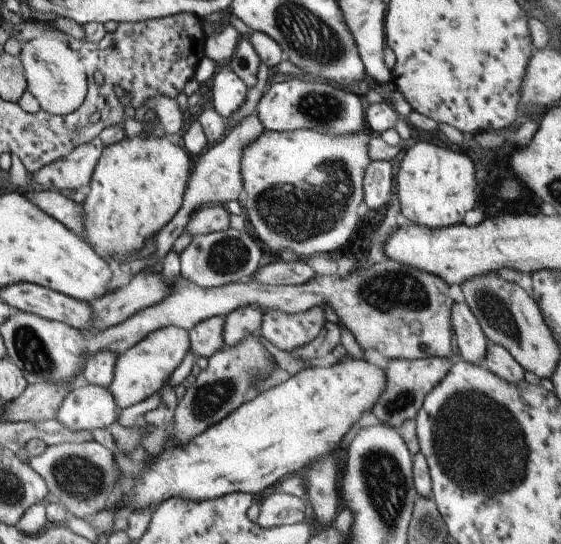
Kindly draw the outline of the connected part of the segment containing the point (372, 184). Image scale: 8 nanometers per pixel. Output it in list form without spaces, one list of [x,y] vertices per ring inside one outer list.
[[[372,161],[365,176],[364,210],[378,213],[390,202],[394,190],[394,164]]]

